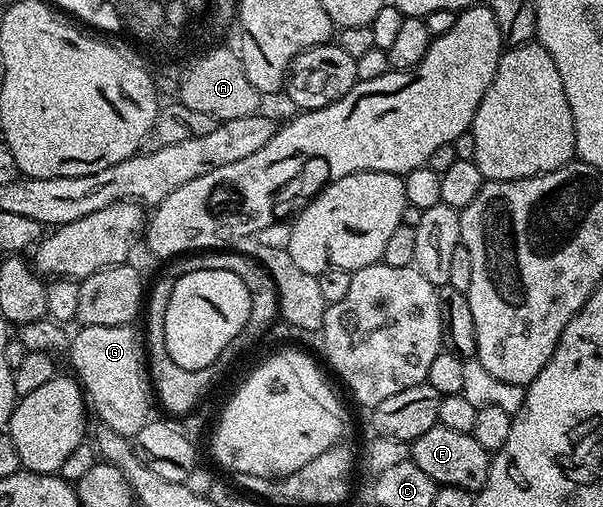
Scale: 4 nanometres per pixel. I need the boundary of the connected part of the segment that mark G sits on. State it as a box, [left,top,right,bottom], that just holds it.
[67,325,155,437]

